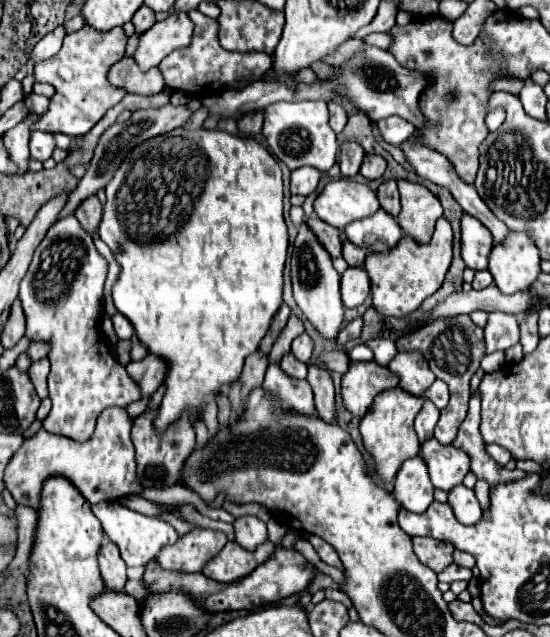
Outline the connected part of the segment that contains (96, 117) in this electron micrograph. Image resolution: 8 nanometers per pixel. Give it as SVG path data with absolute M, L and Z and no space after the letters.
M83 26L81 30L67 34L63 40L61 50L43 60L35 66L35 80L49 82L55 86L55 96L45 114L33 124L33 130L43 132L63 132L67 136L83 136L87 134L103 116L105 112L121 102L125 92L121 88L113 88L107 82L109 66L113 66L119 58L123 58L127 44L127 36L123 28L111 28L107 32L99 32L91 26Z

